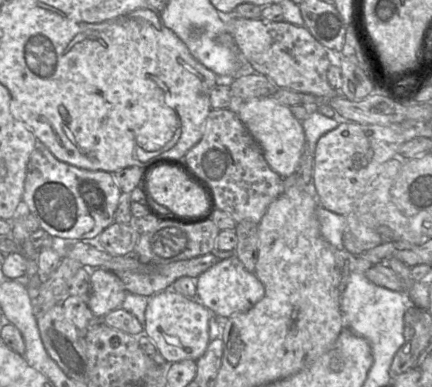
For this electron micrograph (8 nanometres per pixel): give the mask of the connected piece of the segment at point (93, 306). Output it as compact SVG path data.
M91 269L91 294L88 306L98 319L122 306L128 293L121 279L105 269Z

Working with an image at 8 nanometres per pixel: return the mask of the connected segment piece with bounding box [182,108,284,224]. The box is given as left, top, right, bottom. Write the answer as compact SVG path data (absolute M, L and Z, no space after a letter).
M228 108L209 112L201 140L186 153L182 161L210 191L215 211L219 209L229 213L237 223L251 221L259 224L270 203L284 191L283 178L270 168L258 143L238 115Z

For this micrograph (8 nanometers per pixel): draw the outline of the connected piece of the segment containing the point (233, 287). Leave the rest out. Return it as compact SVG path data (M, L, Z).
M236 255L220 260L196 279L197 300L215 316L230 317L250 310L265 294L263 284L255 273L246 270Z

